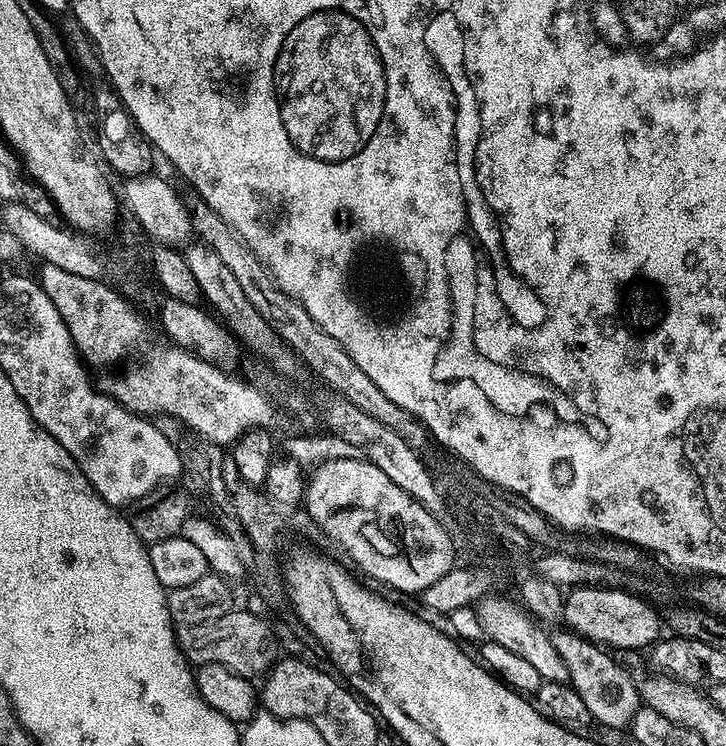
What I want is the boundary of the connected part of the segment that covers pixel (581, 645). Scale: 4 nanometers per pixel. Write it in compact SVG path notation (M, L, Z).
M568 628L549 631L550 642L566 664L569 683L586 704L588 713L600 724L623 727L638 709L638 688L629 674L610 656L609 651Z

